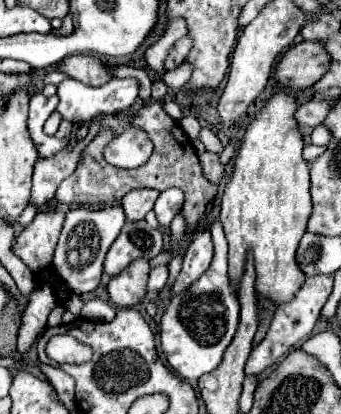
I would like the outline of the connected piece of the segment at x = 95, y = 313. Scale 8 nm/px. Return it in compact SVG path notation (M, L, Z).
M94 298L84 304L80 316L86 320L94 320L94 322L110 322L114 318L114 306L100 298Z

